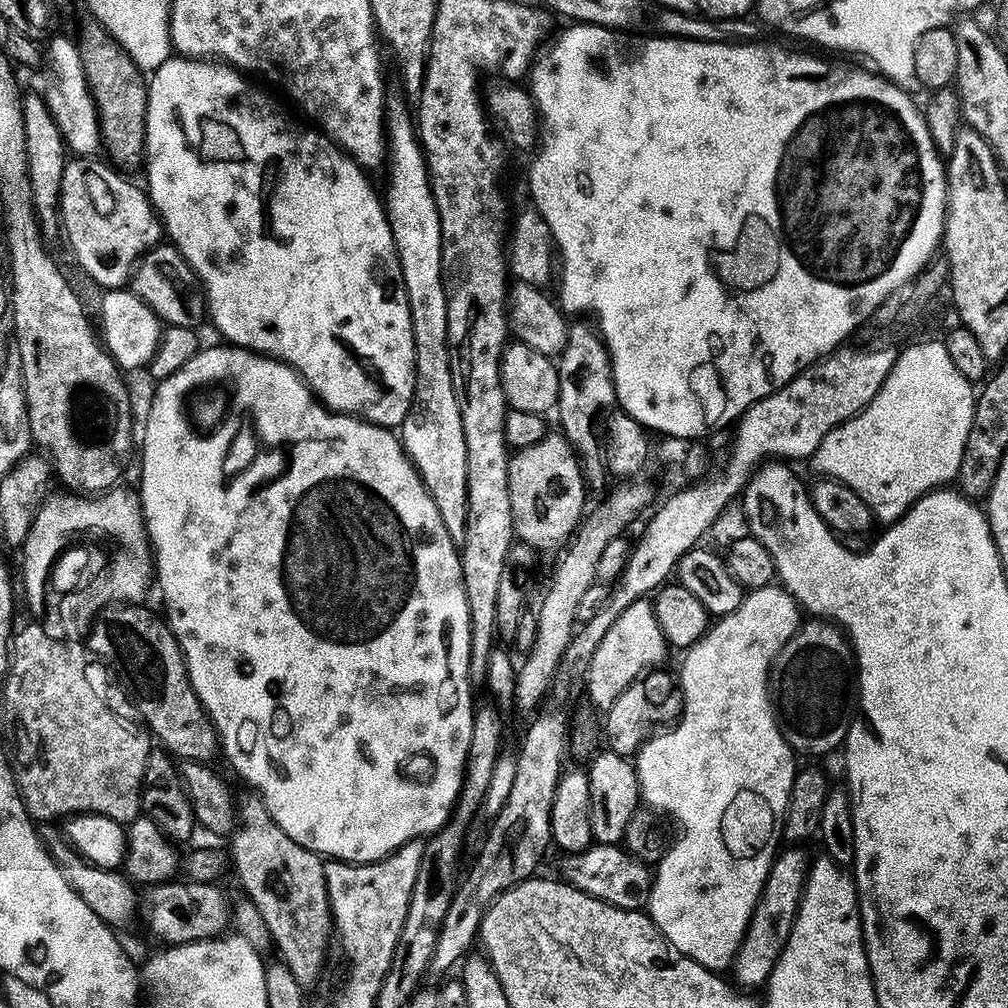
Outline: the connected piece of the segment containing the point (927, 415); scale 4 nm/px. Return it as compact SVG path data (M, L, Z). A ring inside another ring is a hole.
M959 363L952 372L892 371L866 410L826 436L813 456L812 466L817 475L850 487L869 506L878 522L891 526L904 517L921 497L959 479L976 403L975 387L962 376Z

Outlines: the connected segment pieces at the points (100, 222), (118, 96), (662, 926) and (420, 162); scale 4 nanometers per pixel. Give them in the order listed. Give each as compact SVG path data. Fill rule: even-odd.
M91 157L71 159L63 172L60 215L66 240L68 236L70 246L87 276L105 291L125 289L131 283L139 262L151 249L163 243L166 234L163 221L157 215L145 189L138 188L121 176L109 163Z
M89 19L89 24L78 35L82 66L86 70L88 85L100 111L102 148L107 159L117 169L140 168L146 164L148 151L148 85L145 73L128 57L128 51L116 43L99 20Z
M773 586L762 590L749 591L745 595L742 606L738 606L738 610L734 610L734 614L717 619L709 627L707 634L692 648L687 649L685 656L688 657L684 660L684 669L678 672L678 684L682 689L682 700L684 696L684 717L681 718L680 725L673 732L668 732L665 736L653 735L648 743L640 749L634 760L636 773L640 779L640 794L643 803L653 813L661 814L660 812L665 812L666 815L673 816L680 823L681 830L684 831L680 836L680 841L669 847L668 851L664 853L663 860L655 869L652 896L648 899L646 909L647 915L652 917L652 921L656 923L656 929L678 951L717 974L727 973L727 968L729 971L735 965L736 956L740 952L740 943L748 934L752 915L764 893L772 864L782 848L784 818L788 814L788 803L790 802L792 787L796 781L798 765L796 765L797 757L780 732L780 724L776 720L772 697L768 691L768 677L772 674L772 663L775 662L776 655L786 646L786 642L790 642L790 638L794 638L794 634L800 631L802 627L800 616L802 617L800 605L796 603L796 599L790 593L784 591L783 587Z
M392 97L387 103L388 111L388 137L389 137L389 159L388 171L390 170L390 186L388 188L388 200L386 196L385 209L388 213L388 221L391 224L391 232L394 234L396 253L399 255L399 262L402 266L403 282L407 290L407 298L410 302L411 324L414 330L415 340L415 364L416 364L416 389L414 390L414 398L410 406L410 414L404 419L402 425L402 443L404 451L412 460L412 465L416 467L416 473L424 479L425 486L428 487L428 492L434 498L434 506L438 506L438 514L442 514L442 522L446 522L446 530L450 534L450 538L457 546L463 545L466 538L466 530L468 529L468 451L466 450L466 434L462 426L462 410L458 406L458 394L454 390L454 374L453 368L450 366L450 358L452 357L451 348L449 347L449 299L450 294L448 286L444 278L444 239L442 238L441 216L438 214L437 202L433 196L431 186L431 173L428 171L427 155L423 149L423 145L419 141L418 128L415 119L408 112L405 102L400 98Z

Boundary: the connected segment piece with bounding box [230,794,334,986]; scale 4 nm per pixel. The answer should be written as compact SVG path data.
M256 794L240 796L238 800L238 823L236 831L230 837L230 864L234 876L240 879L244 887L243 895L252 900L262 918L269 926L273 936L275 951L283 963L290 966L294 978L303 986L310 986L320 976L324 963L328 960L328 943L334 940L334 925L332 923L332 905L328 903L328 883L326 882L326 864L316 852L298 846L283 830L276 825L274 818L268 813L263 799Z

